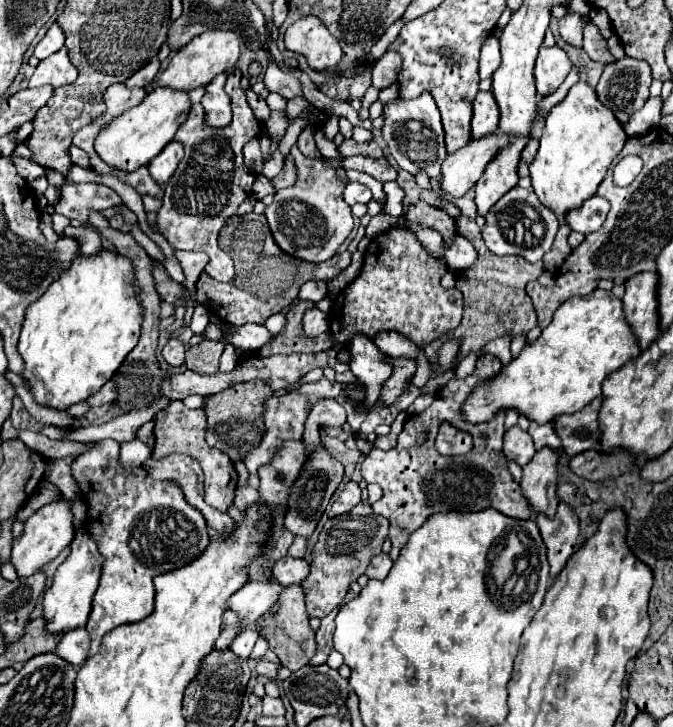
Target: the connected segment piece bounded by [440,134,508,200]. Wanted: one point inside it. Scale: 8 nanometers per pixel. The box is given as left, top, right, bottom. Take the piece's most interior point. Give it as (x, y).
(461, 170)

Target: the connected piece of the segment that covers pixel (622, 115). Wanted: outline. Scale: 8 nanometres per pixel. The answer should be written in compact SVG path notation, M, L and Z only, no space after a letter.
M622 58L616 64L608 64L604 68L600 82L596 86L596 96L600 98L600 102L604 102L604 106L608 106L614 112L618 122L622 126L626 126L630 116L646 104L650 82L652 82L652 74L650 74L650 66L646 62L634 60L634 58Z

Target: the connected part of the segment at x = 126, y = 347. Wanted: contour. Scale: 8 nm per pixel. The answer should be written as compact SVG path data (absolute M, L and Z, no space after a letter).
M100 250L96 256L80 256L72 266L54 282L38 302L28 306L18 352L24 360L22 380L28 384L30 394L42 406L54 410L68 410L72 404L84 402L104 386L120 368L124 358L134 350L140 340L142 308L134 292L134 270L128 258L122 258L114 250Z

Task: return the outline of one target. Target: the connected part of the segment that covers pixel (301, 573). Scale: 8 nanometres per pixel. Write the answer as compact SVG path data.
M284 556L282 560L276 562L272 574L274 578L282 584L300 584L310 572L310 564L304 558L292 558L292 556Z

